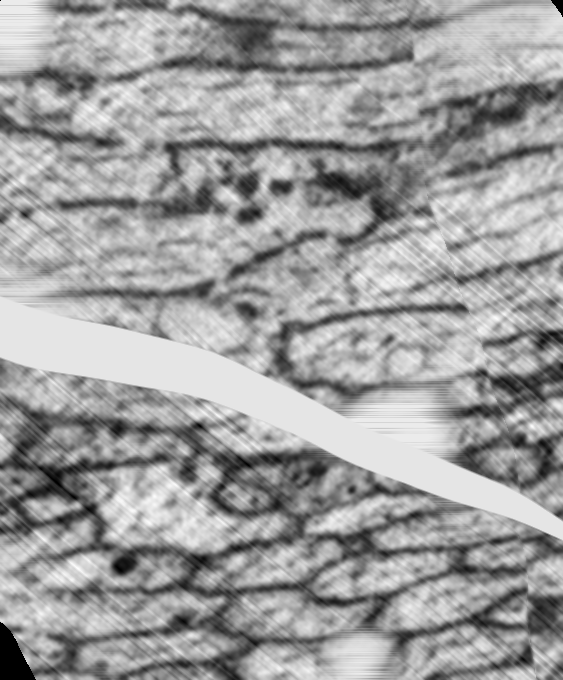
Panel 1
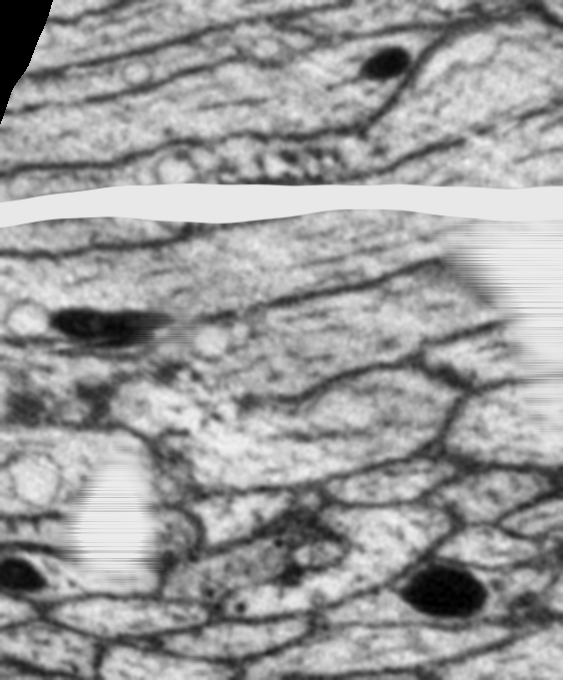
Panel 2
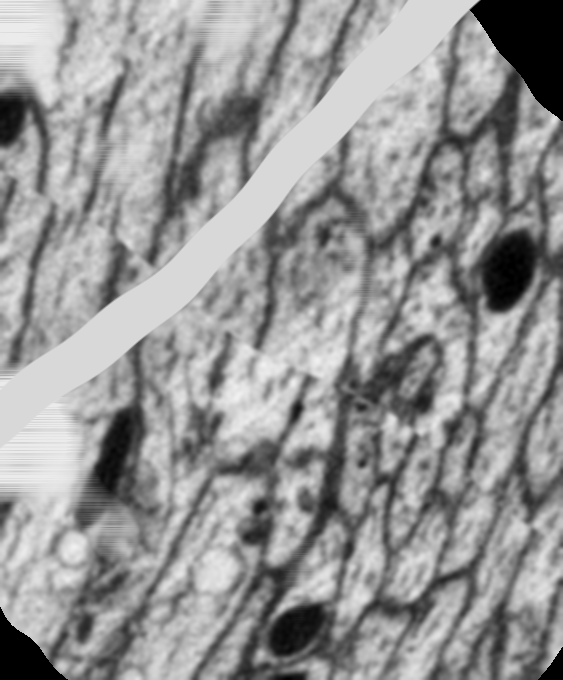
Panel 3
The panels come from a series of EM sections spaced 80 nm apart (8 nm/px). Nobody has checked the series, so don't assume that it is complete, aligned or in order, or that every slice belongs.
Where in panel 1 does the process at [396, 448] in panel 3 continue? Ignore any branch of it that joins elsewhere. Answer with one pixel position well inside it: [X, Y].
[166, 504]

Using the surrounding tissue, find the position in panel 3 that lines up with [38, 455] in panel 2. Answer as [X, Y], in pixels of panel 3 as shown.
[199, 560]

